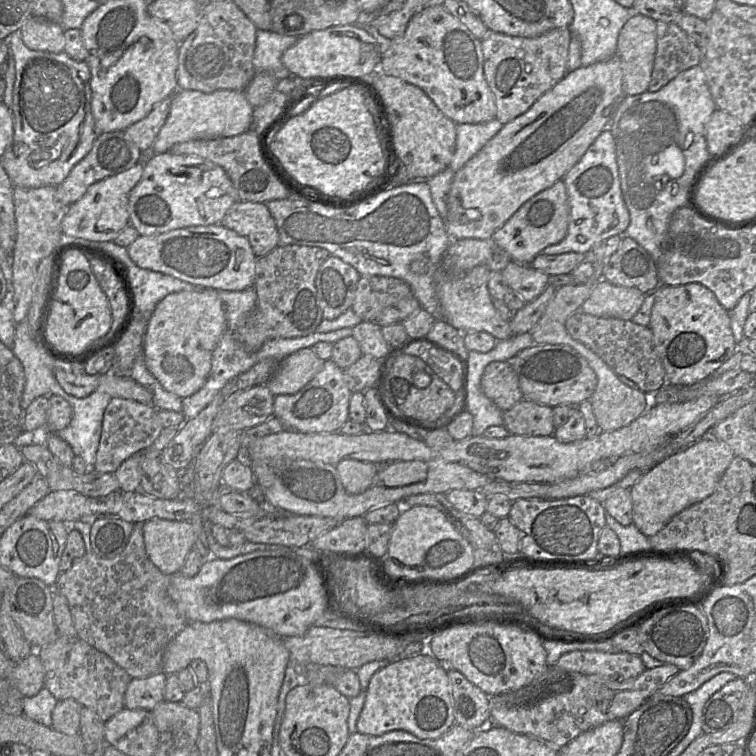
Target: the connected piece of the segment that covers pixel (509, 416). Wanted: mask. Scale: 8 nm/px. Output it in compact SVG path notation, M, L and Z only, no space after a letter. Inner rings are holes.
M522 399L504 412L504 427L510 434L550 436L556 430L553 407Z

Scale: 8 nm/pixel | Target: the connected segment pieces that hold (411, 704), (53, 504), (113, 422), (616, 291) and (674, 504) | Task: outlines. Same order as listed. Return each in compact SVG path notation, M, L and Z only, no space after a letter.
M417 654L390 663L371 677L357 721L357 731L378 736L403 730L419 739L436 739L454 723L447 666L432 654Z
M74 490L49 491L27 514L41 520L62 521L70 526L75 521L94 522L98 517L107 515L107 505L99 498L84 496Z
M121 397L112 398L104 412L100 443L92 469L100 473L114 473L130 456L151 446L163 428L157 413L152 405Z
M601 280L582 304L581 311L595 317L631 320L641 308L645 294Z
M706 436L644 472L630 489L635 526L647 537L657 534L678 513L714 492L734 457L725 442Z

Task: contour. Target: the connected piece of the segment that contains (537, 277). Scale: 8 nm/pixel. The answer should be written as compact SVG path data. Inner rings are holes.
M513 260L502 270L502 275L526 304L539 297L550 284L550 277L545 273Z

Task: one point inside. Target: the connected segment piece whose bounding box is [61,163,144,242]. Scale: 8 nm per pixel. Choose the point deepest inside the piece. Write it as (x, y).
(102, 212)

